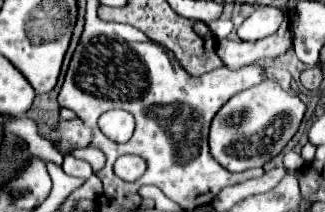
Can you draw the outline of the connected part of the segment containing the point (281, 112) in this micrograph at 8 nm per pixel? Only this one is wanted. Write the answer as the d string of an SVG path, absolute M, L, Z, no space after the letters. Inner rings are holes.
M263 80L255 88L235 94L213 116L209 128L209 152L229 172L245 172L249 168L259 168L287 146L287 142L299 130L303 116L305 104L297 96L285 92L279 84L271 80ZM235 112L241 112L241 122L229 122Z

